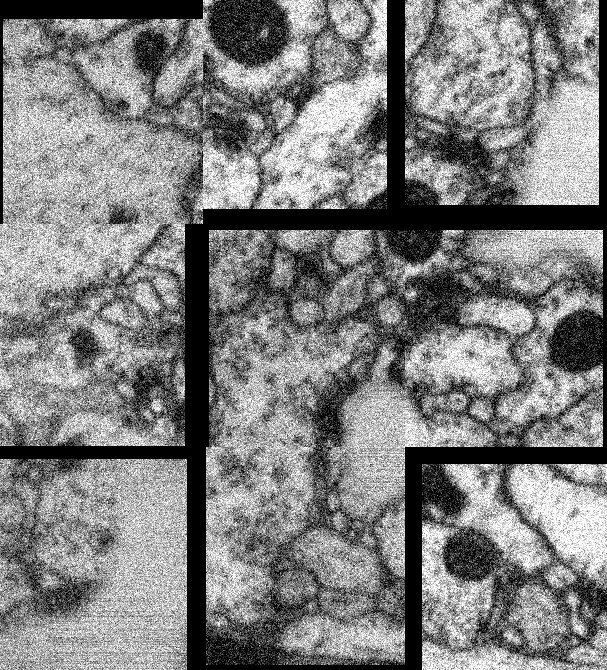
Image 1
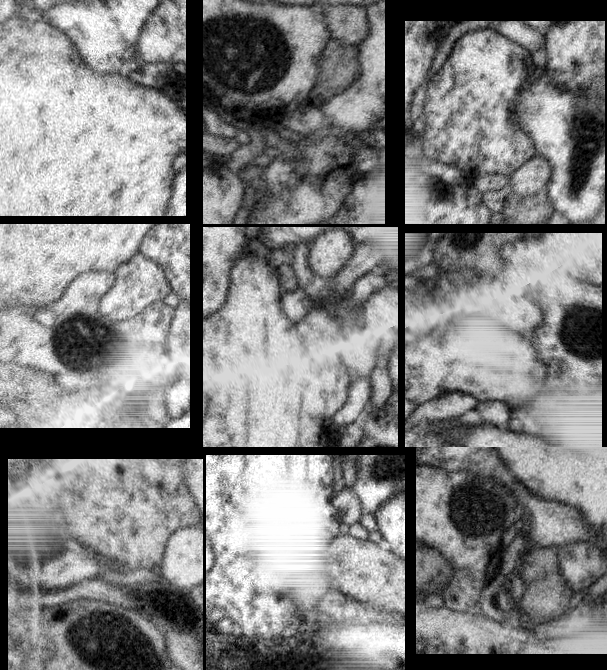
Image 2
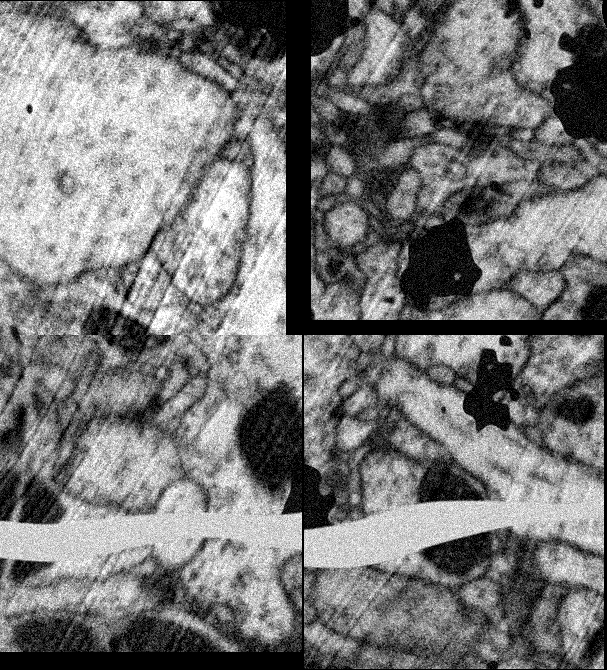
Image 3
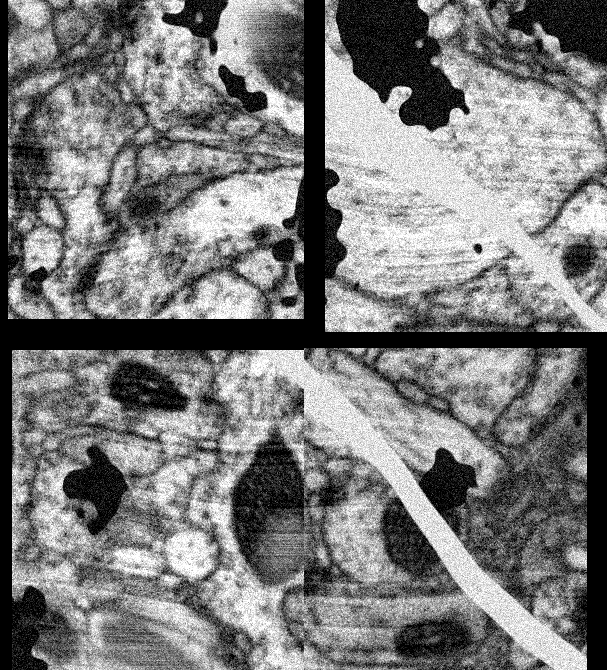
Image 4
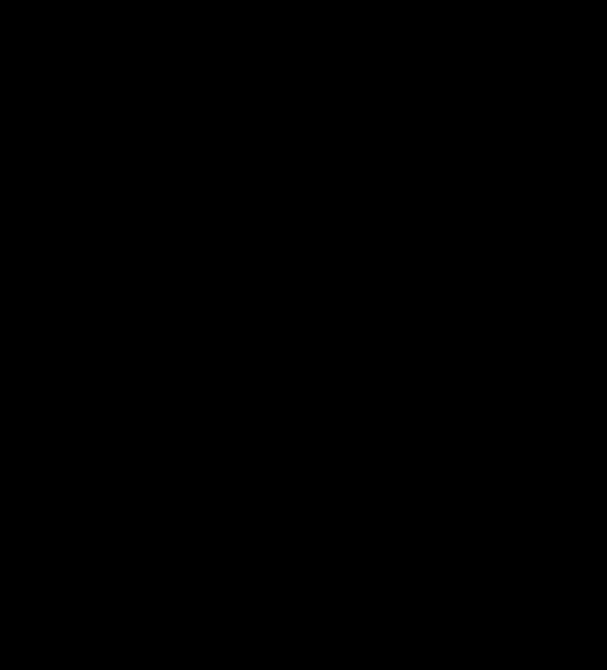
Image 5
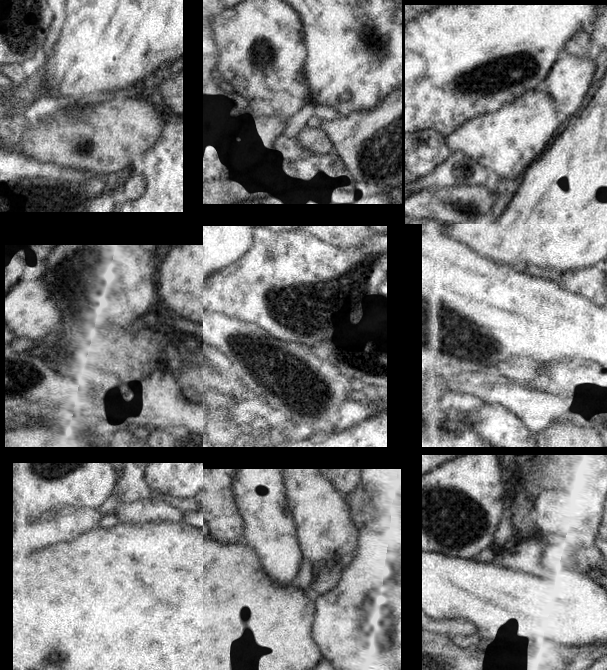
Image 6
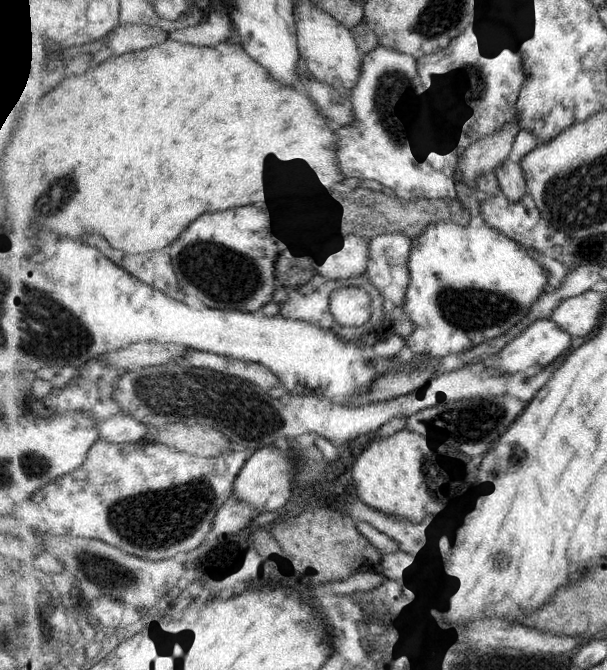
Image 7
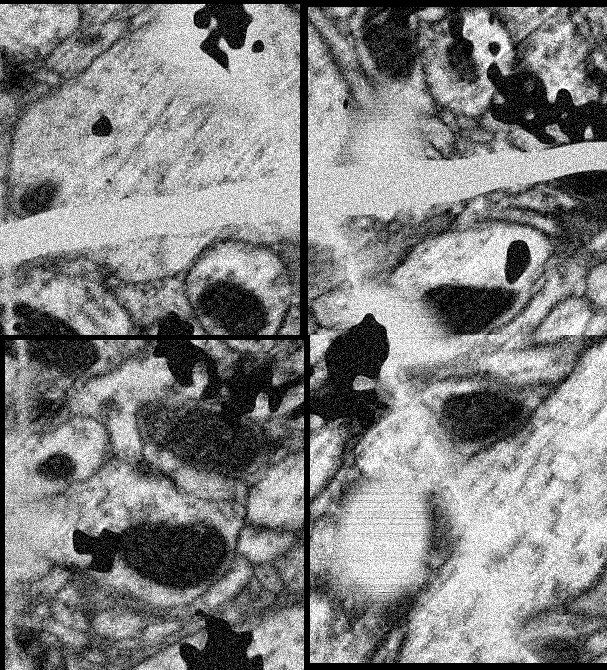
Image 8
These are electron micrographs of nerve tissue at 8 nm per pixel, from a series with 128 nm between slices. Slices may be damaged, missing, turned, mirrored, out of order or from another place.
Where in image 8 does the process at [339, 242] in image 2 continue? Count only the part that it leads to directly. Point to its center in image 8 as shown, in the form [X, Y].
[343, 310]

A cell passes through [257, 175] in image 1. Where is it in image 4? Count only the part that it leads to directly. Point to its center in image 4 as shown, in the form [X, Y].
[570, 263]

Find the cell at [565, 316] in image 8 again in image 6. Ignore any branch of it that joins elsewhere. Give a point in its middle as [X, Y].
[508, 141]

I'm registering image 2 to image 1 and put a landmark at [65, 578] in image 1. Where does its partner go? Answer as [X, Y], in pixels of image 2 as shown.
[101, 573]

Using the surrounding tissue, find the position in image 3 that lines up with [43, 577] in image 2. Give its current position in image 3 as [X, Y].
[13, 587]

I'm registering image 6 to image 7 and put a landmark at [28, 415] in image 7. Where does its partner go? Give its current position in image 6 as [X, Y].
[449, 417]

